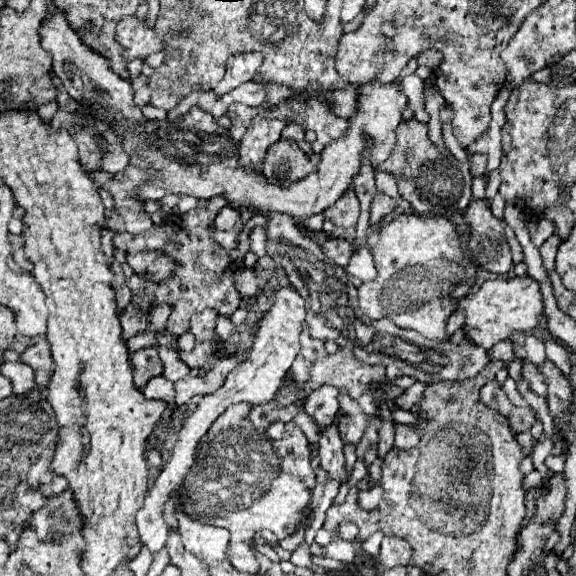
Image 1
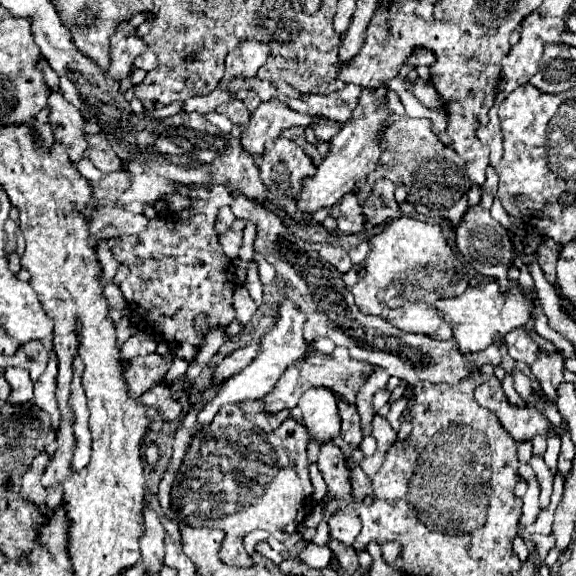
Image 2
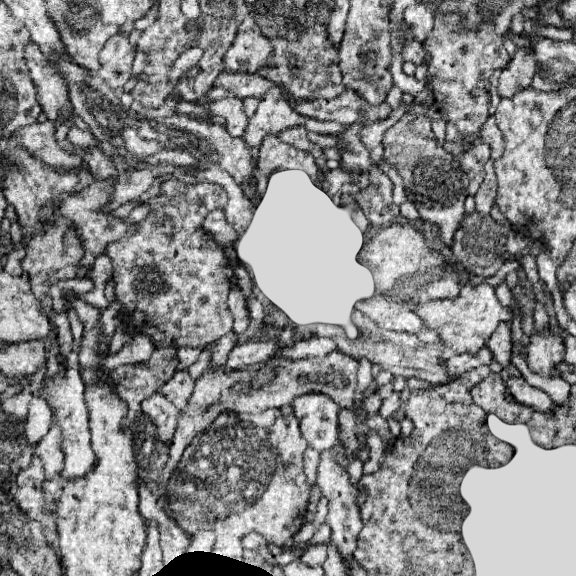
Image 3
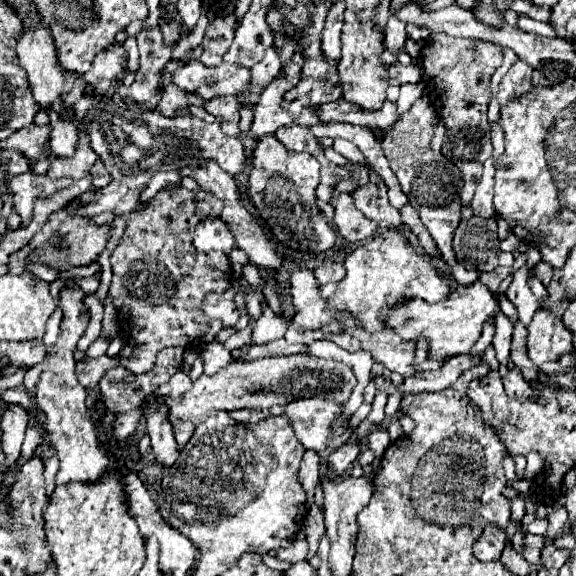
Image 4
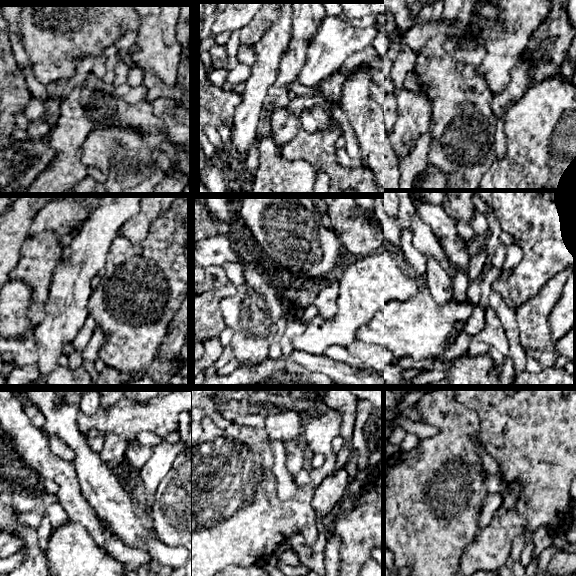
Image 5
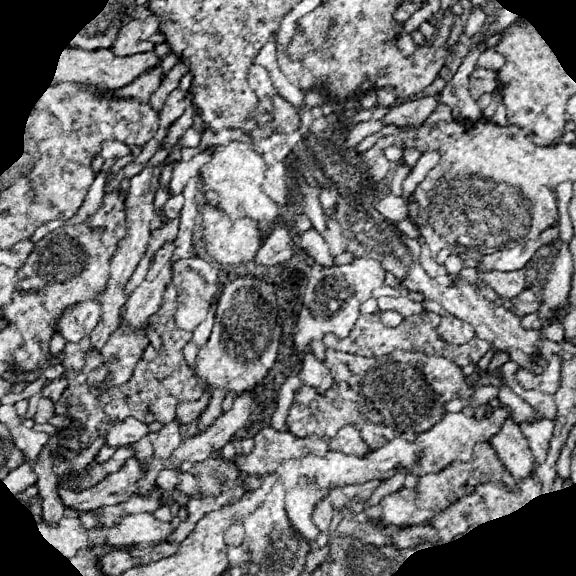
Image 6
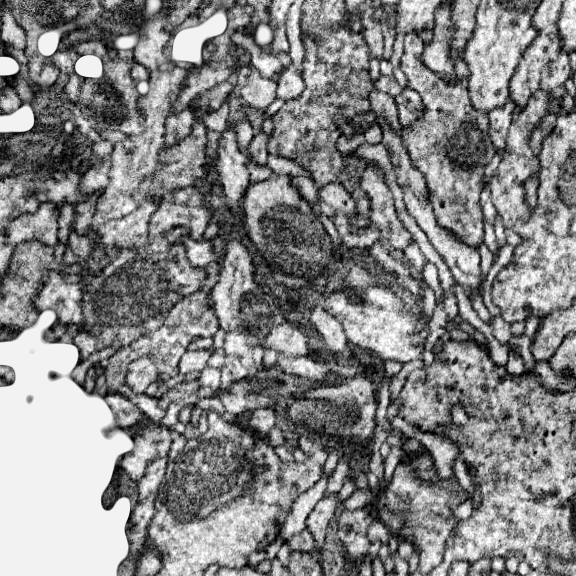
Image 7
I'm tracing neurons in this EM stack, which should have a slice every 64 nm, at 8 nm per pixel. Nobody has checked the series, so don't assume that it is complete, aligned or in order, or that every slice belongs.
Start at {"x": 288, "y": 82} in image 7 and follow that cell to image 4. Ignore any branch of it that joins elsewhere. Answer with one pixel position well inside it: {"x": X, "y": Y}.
{"x": 331, "y": 35}

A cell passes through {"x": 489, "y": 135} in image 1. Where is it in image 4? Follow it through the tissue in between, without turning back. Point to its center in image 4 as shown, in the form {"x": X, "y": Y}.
{"x": 498, "y": 138}

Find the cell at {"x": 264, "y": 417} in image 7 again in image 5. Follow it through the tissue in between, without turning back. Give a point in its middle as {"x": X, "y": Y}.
{"x": 286, "y": 426}

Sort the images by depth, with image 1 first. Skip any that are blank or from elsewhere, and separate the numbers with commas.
1, 2, 3, 4, 5, 6, 7

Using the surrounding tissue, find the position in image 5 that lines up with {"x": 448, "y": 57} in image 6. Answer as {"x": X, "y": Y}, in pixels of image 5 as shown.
{"x": 340, "y": 571}

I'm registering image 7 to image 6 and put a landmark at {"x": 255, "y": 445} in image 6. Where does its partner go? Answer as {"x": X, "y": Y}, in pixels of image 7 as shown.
{"x": 198, "y": 155}

